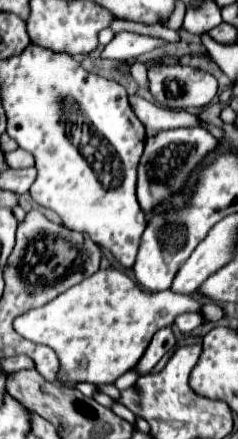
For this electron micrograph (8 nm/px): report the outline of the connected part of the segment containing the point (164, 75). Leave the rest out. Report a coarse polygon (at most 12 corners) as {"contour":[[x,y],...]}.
{"contour":[[154,66],[154,100],[204,108],[216,78],[192,66]]}

